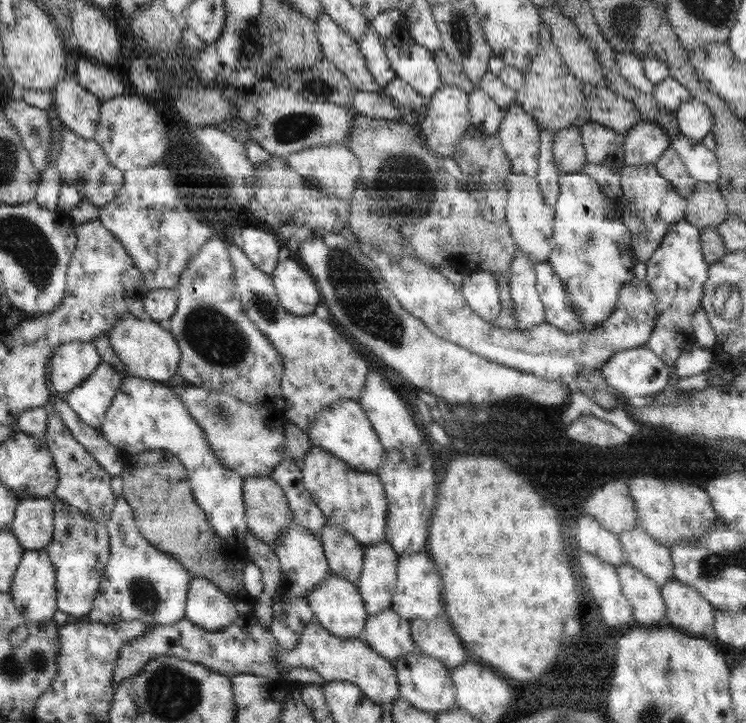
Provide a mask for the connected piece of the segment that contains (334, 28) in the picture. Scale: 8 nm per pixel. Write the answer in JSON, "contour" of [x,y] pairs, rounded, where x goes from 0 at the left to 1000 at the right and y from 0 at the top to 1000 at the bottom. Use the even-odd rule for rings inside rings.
{"contour":[[[429,18],[422,32],[434,80],[460,100],[480,124],[511,130],[512,122],[497,105],[489,80],[483,72],[481,59],[437,18]]]}

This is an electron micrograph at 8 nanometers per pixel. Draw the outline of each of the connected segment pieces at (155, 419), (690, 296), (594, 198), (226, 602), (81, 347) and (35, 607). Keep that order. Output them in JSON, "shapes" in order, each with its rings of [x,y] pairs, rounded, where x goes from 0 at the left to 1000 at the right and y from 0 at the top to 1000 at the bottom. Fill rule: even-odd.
{"shapes":[[[[170,517],[162,526],[131,595],[160,624],[177,628],[225,622],[251,650],[253,674],[288,737],[307,752],[327,751],[334,737],[326,693],[326,661],[302,646],[276,611],[273,596],[229,535]]],[[[912,306],[898,314],[885,340],[865,362],[865,387],[879,411],[878,450],[867,480],[901,509],[916,483],[930,476],[926,443],[940,420],[942,398],[949,387],[950,365],[944,360],[937,329],[938,318],[933,313]]],[[[777,238],[755,241],[749,246],[749,271],[741,282],[741,335],[735,362],[752,385],[764,426],[782,450],[802,451],[820,434],[828,418],[831,400],[850,383],[850,368],[855,364],[847,346],[847,331],[839,313],[831,307],[831,293],[824,278],[810,270],[796,246]]],[[[255,798],[248,855],[276,871],[294,871],[318,860],[322,849],[300,817],[277,799]]],[[[90,473],[71,484],[64,528],[71,541],[87,546],[118,523],[138,498],[121,473]]],[[[60,758],[54,761],[34,761],[28,768],[24,786],[16,801],[12,819],[21,841],[38,859],[48,863],[70,860],[76,840],[75,793],[68,780],[68,772]]]]}

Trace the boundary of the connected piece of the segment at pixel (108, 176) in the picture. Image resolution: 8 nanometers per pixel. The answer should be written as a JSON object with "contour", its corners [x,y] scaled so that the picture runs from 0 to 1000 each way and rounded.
{"contour":[[[84,174],[83,203],[72,227],[75,238],[80,241],[84,256],[103,259],[110,268],[111,278],[121,279],[130,286],[138,286],[150,279],[164,261],[165,237],[145,223],[138,205],[129,194],[113,194],[102,188],[90,174]]]}

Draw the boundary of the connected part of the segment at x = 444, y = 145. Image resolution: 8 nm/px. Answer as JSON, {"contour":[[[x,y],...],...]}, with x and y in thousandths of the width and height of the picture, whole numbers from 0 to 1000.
{"contour":[[[595,118],[572,140],[575,144],[574,158],[563,172],[566,188],[571,194],[574,206],[579,213],[607,219],[615,206],[617,195],[623,180],[633,176],[629,154],[629,130],[611,119]]]}

